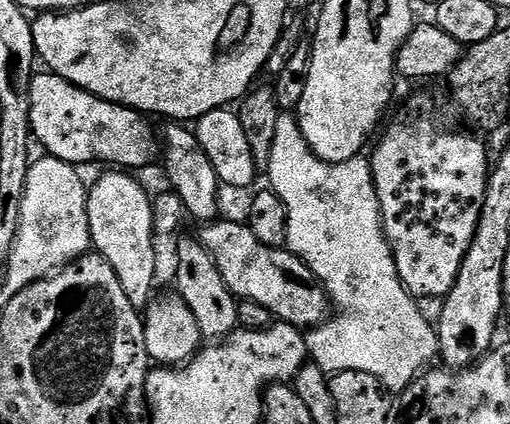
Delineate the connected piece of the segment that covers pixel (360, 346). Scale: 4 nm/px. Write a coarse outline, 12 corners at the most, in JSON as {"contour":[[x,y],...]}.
{"contour":[[280,114],[265,176],[286,247],[339,307],[310,363],[403,392],[439,334],[404,288],[371,161]]}

